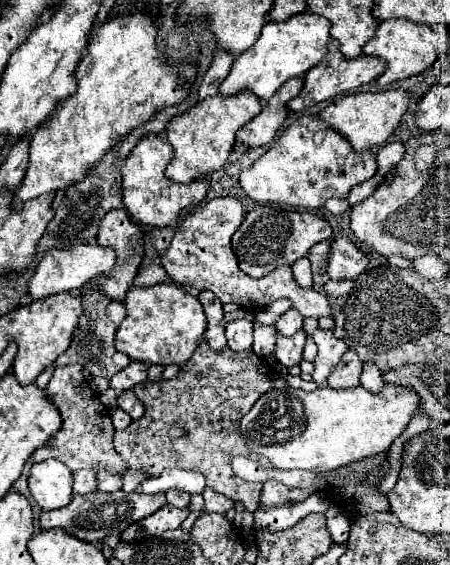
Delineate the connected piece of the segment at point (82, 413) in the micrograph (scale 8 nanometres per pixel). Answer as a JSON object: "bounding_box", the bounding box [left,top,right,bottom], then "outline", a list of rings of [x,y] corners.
{"bounding_box":[32,364,126,472],"outline":[[[66,364],[58,366],[54,370],[52,380],[46,386],[46,392],[54,398],[54,404],[58,406],[64,426],[60,432],[56,432],[44,446],[34,450],[32,460],[42,462],[48,458],[64,462],[72,472],[82,468],[100,468],[106,472],[126,472],[126,462],[116,454],[112,446],[114,426],[110,420],[108,408],[100,402],[100,396],[88,386],[86,378],[82,376],[82,366],[78,364]]]}

